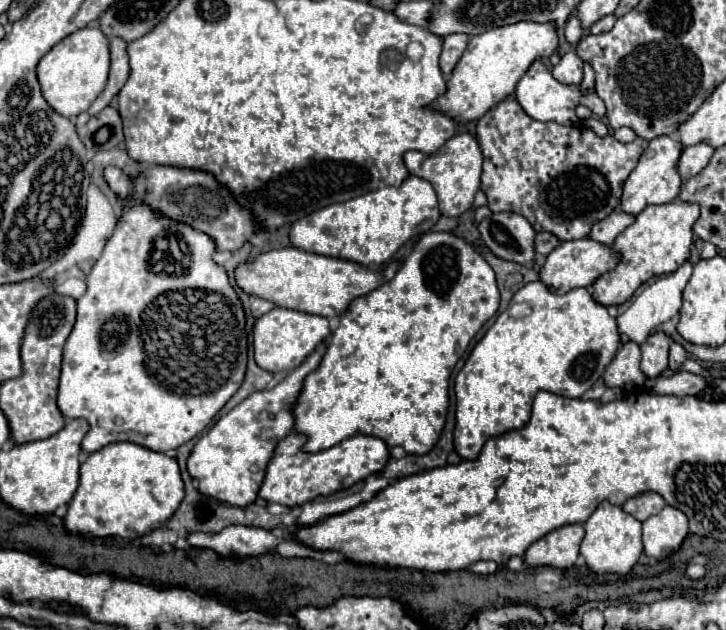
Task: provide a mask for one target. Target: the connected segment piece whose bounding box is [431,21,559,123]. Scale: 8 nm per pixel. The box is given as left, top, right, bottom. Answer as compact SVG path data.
M517 21L513 25L493 27L481 35L471 37L463 57L447 81L447 93L441 95L431 107L455 117L459 123L477 121L491 107L515 91L515 85L537 59L551 57L559 47L555 23Z

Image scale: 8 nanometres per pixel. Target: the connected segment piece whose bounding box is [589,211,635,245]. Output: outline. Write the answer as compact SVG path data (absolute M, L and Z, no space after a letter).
M613 211L609 217L605 217L603 221L595 223L595 227L591 229L591 239L603 243L603 245L613 245L615 237L627 229L631 223L635 221L635 215L623 213L623 211Z

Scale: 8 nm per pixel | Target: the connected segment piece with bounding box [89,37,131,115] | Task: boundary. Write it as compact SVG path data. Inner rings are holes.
M113 37L111 39L111 71L109 71L109 81L107 81L107 87L103 89L103 93L89 107L89 115L97 115L99 111L103 111L111 103L111 99L119 93L119 89L129 79L129 73L131 71L129 71L127 41L123 41L119 37Z

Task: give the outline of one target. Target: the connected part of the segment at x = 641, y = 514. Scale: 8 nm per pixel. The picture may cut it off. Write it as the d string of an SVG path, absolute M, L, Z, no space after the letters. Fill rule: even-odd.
M649 491L649 493L641 493L641 495L635 495L635 497L627 499L627 501L623 503L623 509L625 509L627 513L631 513L635 519L645 521L645 519L651 517L651 515L657 515L665 505L667 505L667 503L665 503L665 499L663 499L659 493Z

